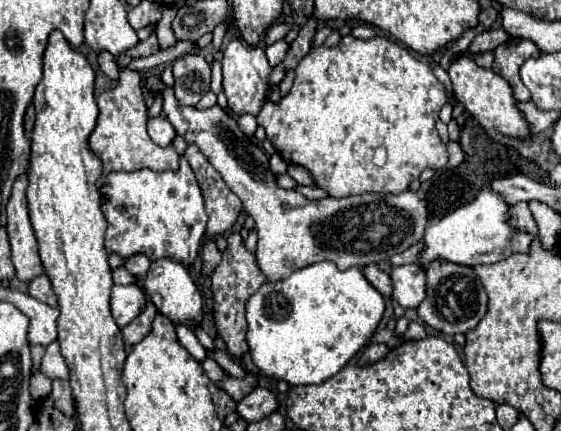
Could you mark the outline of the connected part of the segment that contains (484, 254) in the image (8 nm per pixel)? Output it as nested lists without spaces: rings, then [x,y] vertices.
[[[490,189],[480,191],[474,201],[458,207],[458,211],[426,227],[424,231],[426,249],[420,255],[420,265],[426,267],[436,257],[470,267],[478,263],[490,265],[500,259],[506,259],[514,251],[528,251],[530,235],[514,231],[506,219],[508,219],[508,203],[504,203],[502,197],[494,195],[494,191]]]

